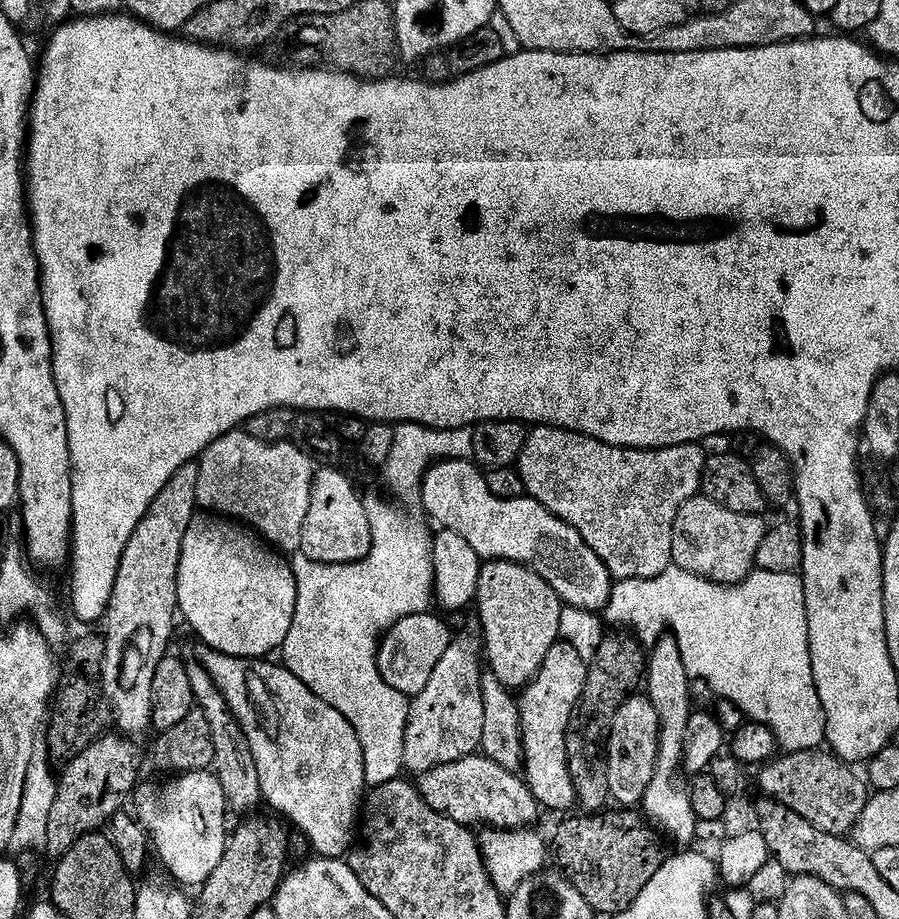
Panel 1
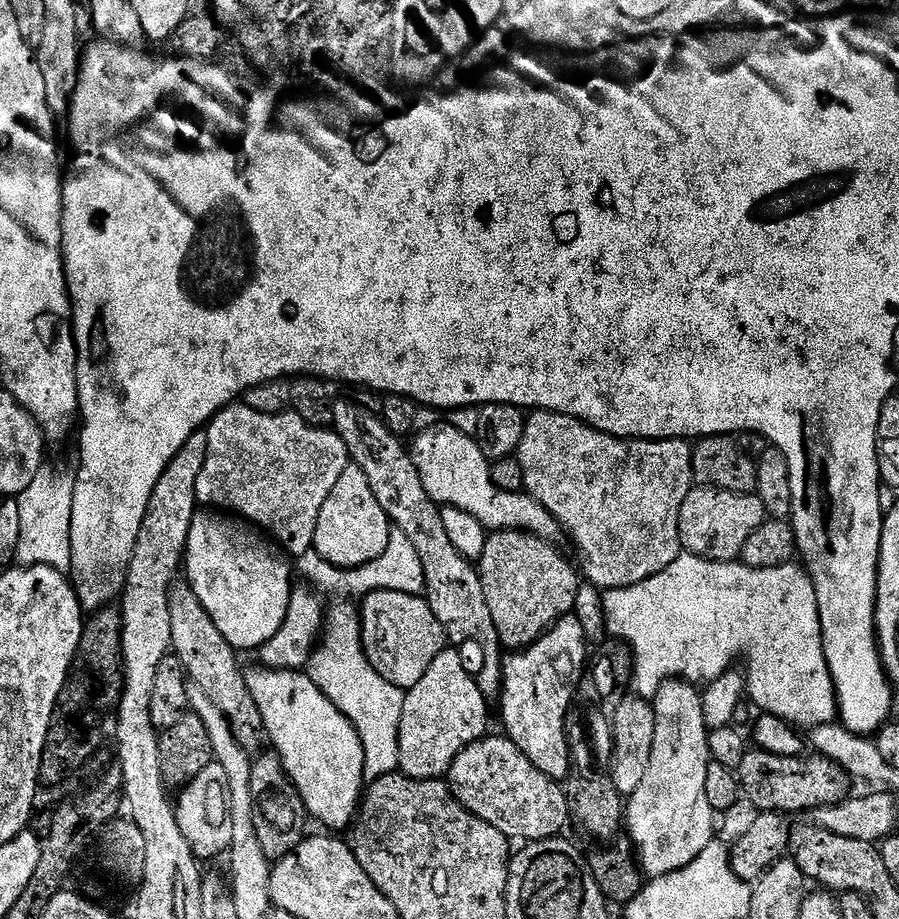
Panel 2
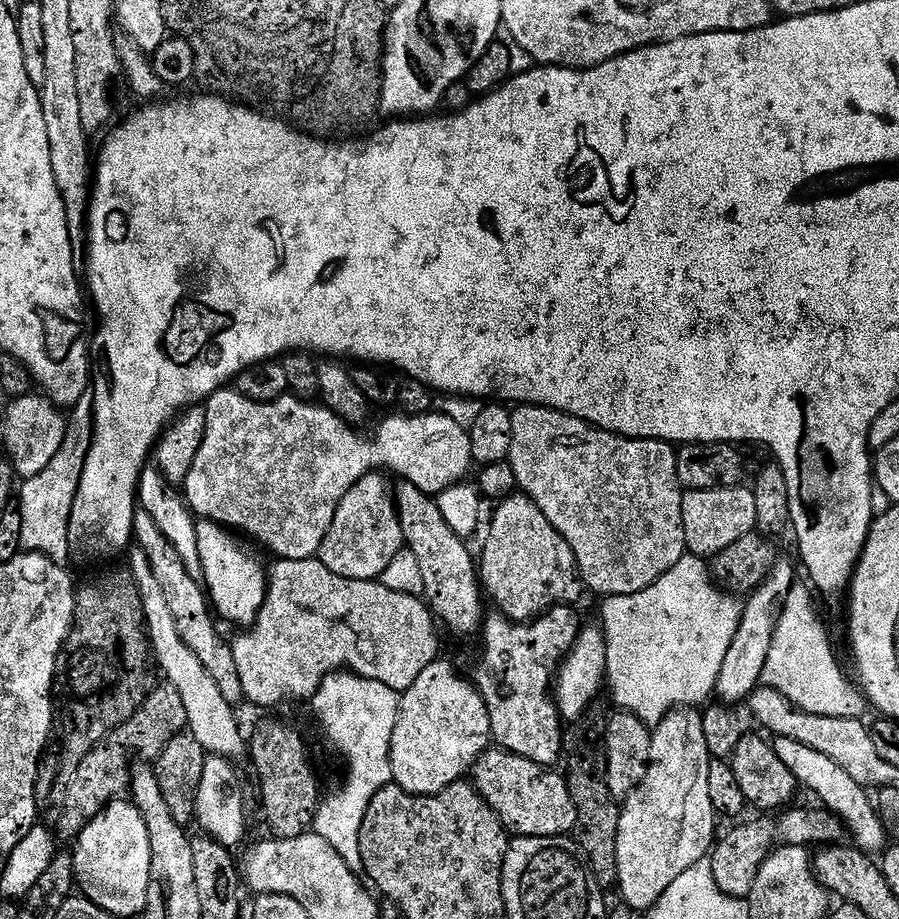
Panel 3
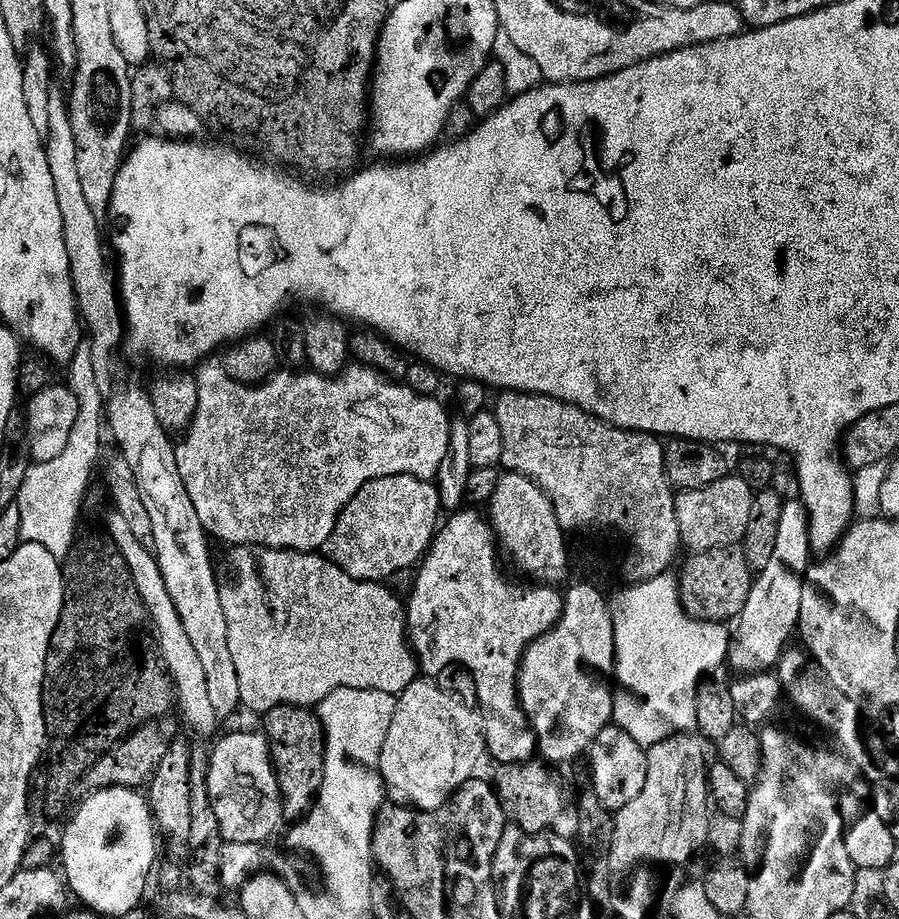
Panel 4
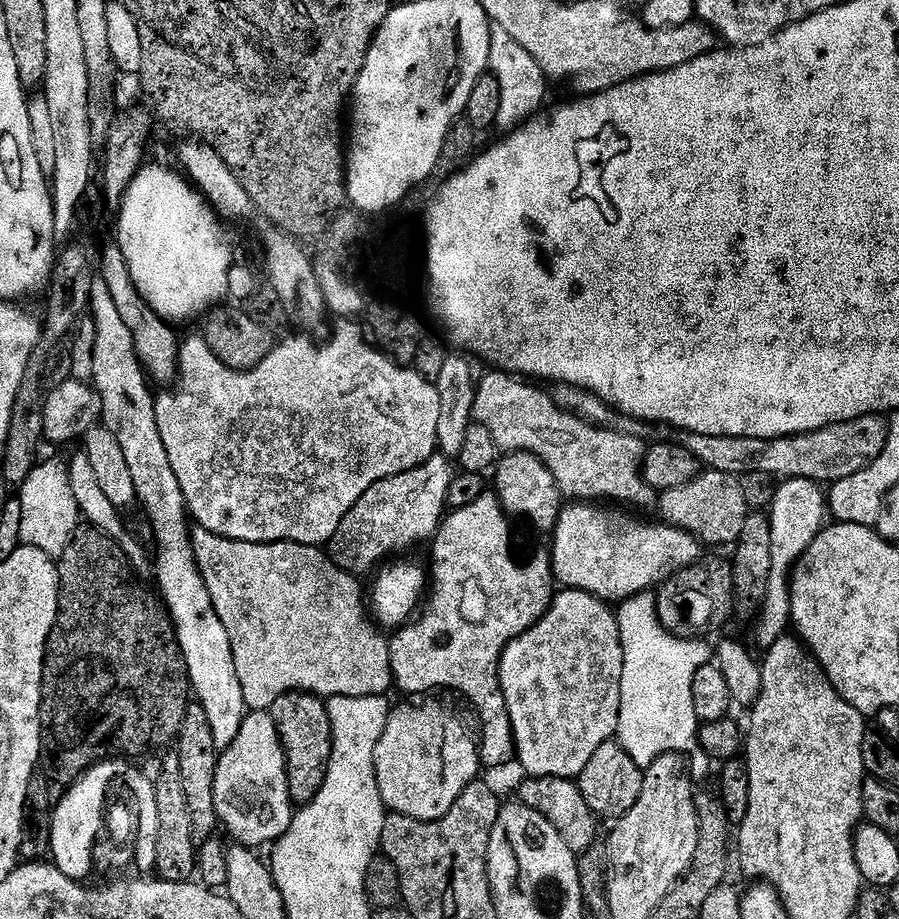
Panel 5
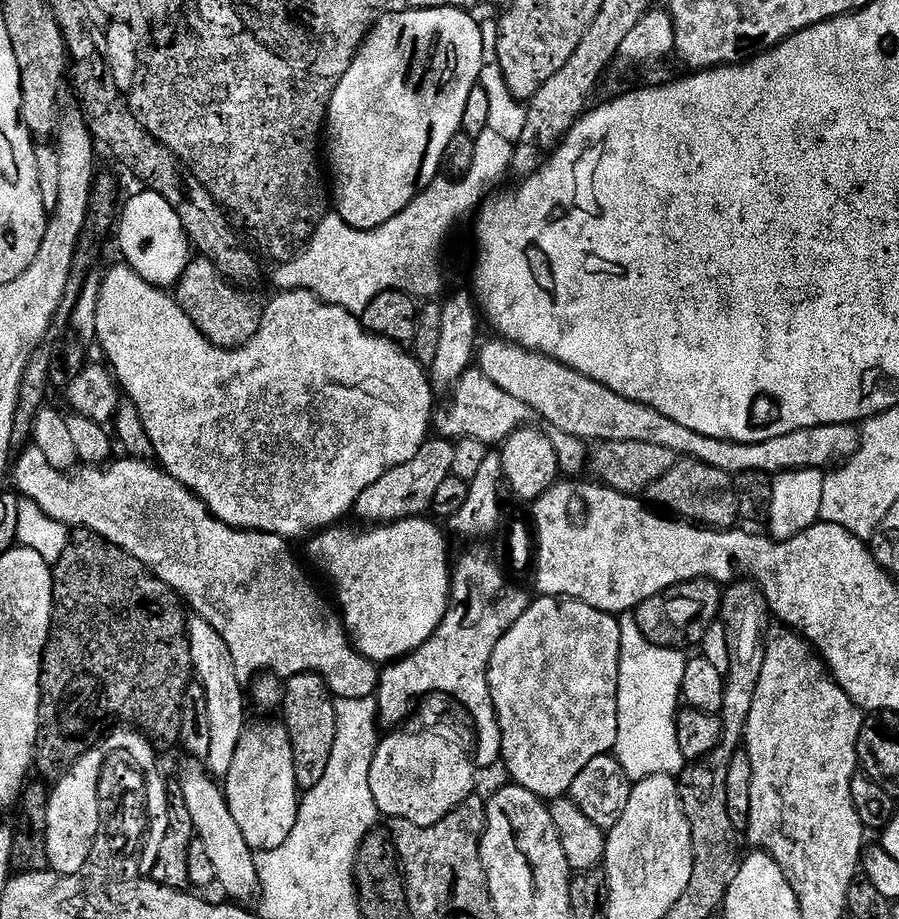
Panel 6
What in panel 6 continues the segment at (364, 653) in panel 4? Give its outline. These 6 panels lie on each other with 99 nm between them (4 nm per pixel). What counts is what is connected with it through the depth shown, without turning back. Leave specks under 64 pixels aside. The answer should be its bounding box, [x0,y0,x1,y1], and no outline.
[14,446,381,697]

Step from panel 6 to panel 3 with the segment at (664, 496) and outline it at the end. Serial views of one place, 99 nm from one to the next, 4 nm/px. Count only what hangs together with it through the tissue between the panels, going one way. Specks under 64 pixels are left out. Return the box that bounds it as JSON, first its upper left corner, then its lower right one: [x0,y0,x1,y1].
[682,487,756,558]

